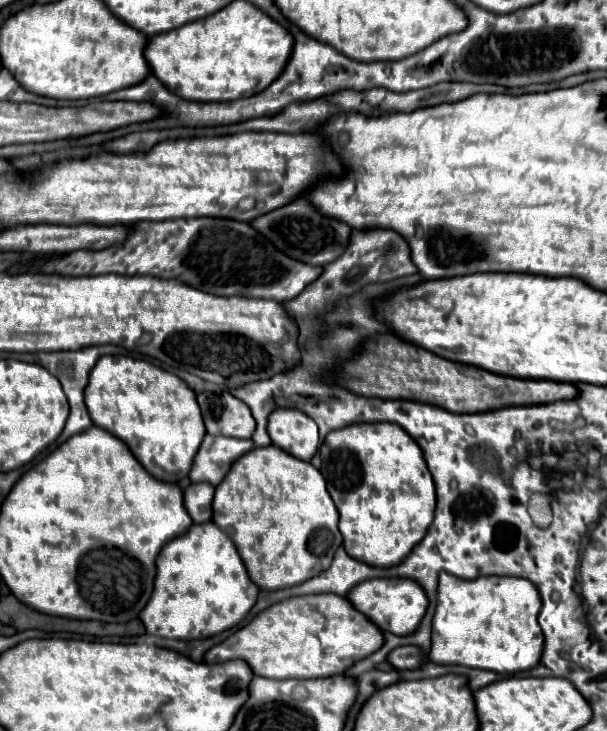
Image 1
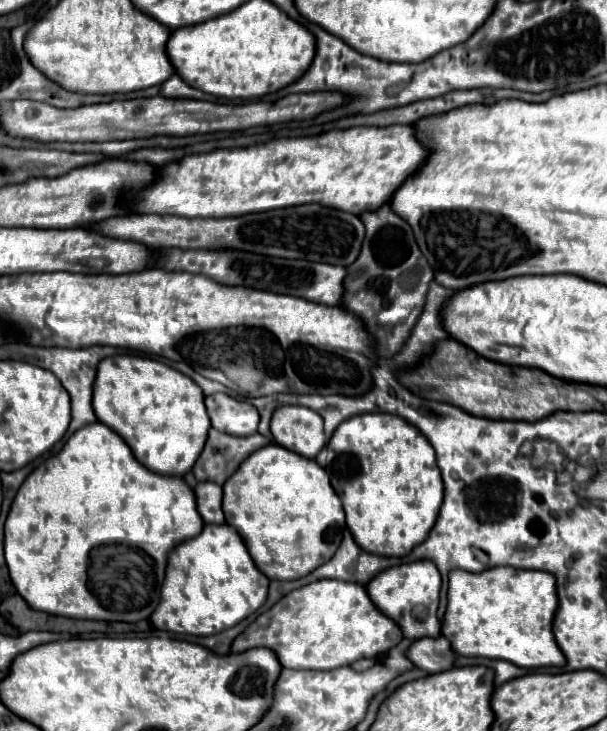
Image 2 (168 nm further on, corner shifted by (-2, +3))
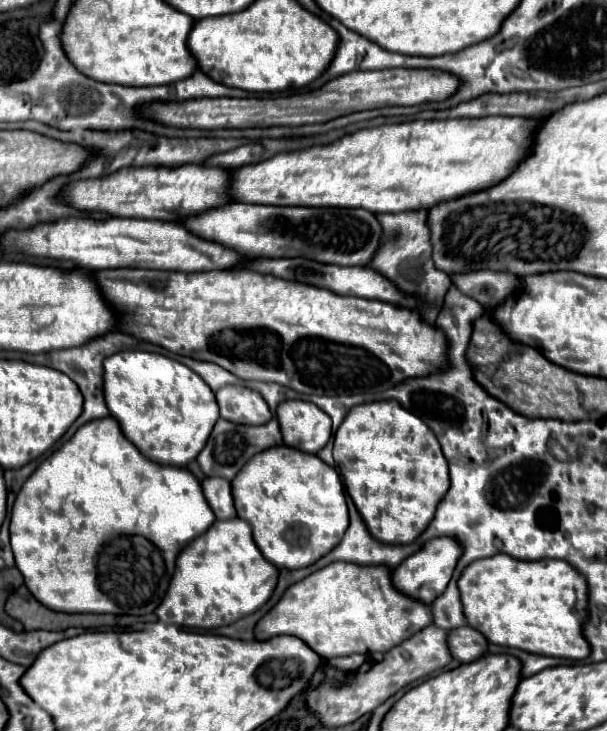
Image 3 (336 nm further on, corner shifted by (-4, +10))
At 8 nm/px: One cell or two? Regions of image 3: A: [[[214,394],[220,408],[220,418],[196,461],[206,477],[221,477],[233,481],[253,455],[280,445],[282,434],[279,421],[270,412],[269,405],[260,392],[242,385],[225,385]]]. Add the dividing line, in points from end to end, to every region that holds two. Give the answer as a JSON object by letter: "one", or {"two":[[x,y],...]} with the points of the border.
{"A":{"two":[[273,416],[266,422],[259,424],[239,424],[222,417],[220,418]]}}

